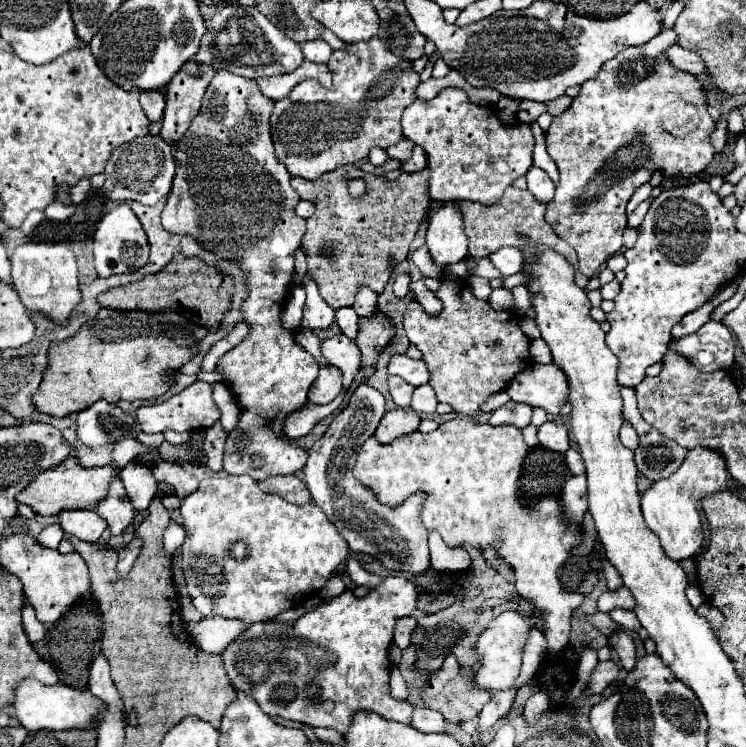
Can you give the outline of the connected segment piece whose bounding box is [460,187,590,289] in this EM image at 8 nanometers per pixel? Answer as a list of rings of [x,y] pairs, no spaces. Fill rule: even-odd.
[[[508,187],[504,191],[502,199],[492,205],[482,205],[476,201],[460,201],[460,211],[464,215],[464,227],[466,227],[466,237],[468,237],[468,255],[480,259],[480,257],[488,257],[494,249],[500,249],[504,245],[522,247],[524,241],[546,243],[548,247],[552,247],[560,255],[564,255],[564,259],[576,267],[576,285],[586,289],[590,279],[586,275],[578,273],[578,259],[576,259],[574,249],[568,243],[564,243],[562,239],[558,239],[558,235],[554,235],[554,231],[548,227],[548,223],[544,223],[546,207],[538,205],[538,201],[534,201],[534,197],[530,197],[530,193],[526,189]]]

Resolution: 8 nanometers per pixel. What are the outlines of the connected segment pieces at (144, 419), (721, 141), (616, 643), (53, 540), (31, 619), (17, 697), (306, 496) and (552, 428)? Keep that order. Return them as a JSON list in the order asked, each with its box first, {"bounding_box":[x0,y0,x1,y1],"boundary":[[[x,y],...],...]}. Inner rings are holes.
[{"bounding_box":[136,381,220,433],"boundary":[[[196,381],[182,393],[170,397],[168,401],[162,403],[146,403],[140,405],[136,411],[136,421],[144,433],[164,433],[166,429],[172,431],[194,431],[194,429],[208,429],[220,419],[220,411],[212,399],[212,385],[204,381]]]},{"bounding_box":[712,117,728,151],"boundary":[[[720,117],[716,121],[716,131],[712,133],[712,145],[716,151],[722,151],[724,145],[726,145],[726,137],[728,137],[728,131],[726,131],[726,117]]]},{"bounding_box":[610,631,636,671],"boundary":[[[616,631],[610,635],[610,645],[620,657],[620,667],[624,671],[632,671],[636,667],[636,647],[632,637],[626,631]]]},{"bounding_box":[36,523,64,549],"boundary":[[[54,523],[54,525],[48,525],[48,527],[46,527],[38,537],[36,537],[36,541],[38,541],[40,545],[48,547],[48,549],[58,549],[62,537],[64,537],[62,527],[60,527],[58,523]]]},{"bounding_box":[22,605,46,643],"boundary":[[[26,605],[26,607],[22,609],[22,622],[23,629],[26,631],[26,635],[28,635],[28,639],[30,639],[32,643],[44,639],[46,627],[36,619],[35,611],[30,605]]]},{"bounding_box":[14,679,106,731],"boundary":[[[24,679],[14,693],[14,717],[26,731],[64,731],[64,729],[88,729],[98,713],[106,707],[94,699],[88,689],[74,689],[68,685],[42,685],[36,679]]]},{"bounding_box":[263,475,310,505],"boundary":[[[282,475],[282,477],[271,477],[263,484],[263,489],[269,494],[280,495],[288,503],[294,505],[306,505],[310,503],[310,493],[296,475]]]},{"bounding_box":[538,421,570,453],"boundary":[[[548,421],[538,429],[538,439],[542,447],[556,453],[566,453],[570,449],[568,429],[564,425],[556,425],[554,421]]]}]

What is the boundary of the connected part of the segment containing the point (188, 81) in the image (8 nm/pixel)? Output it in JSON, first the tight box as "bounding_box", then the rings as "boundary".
{"bounding_box":[162,65,214,145],"boundary":[[[200,65],[202,77],[186,77],[186,73],[176,73],[170,83],[170,93],[166,93],[166,109],[162,119],[162,141],[178,145],[188,131],[192,119],[200,111],[202,95],[214,77],[214,69]]]}

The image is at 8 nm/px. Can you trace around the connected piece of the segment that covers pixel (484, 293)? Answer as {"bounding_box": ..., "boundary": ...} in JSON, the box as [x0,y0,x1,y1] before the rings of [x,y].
{"bounding_box":[468,275,490,299],"boundary":[[[472,275],[468,277],[468,283],[470,283],[470,289],[472,289],[472,293],[478,299],[488,299],[490,297],[490,283],[488,283],[488,279],[484,279],[484,277],[478,277],[478,275]]]}

